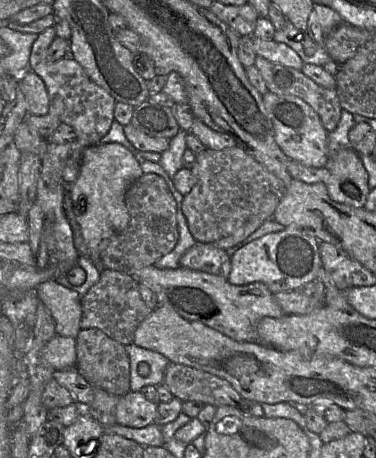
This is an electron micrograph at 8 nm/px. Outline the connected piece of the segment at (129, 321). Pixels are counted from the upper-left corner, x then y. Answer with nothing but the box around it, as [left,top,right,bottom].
[81,268,154,345]

